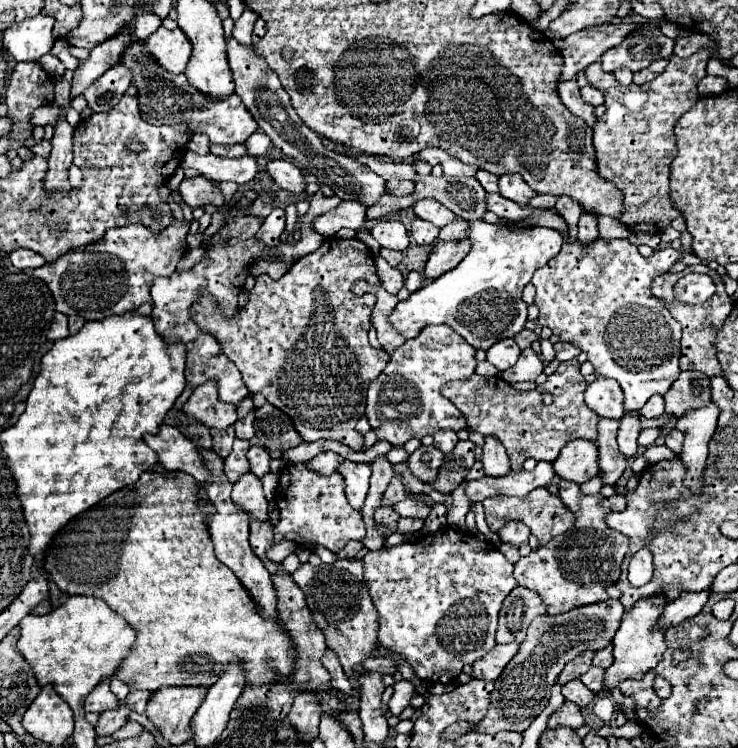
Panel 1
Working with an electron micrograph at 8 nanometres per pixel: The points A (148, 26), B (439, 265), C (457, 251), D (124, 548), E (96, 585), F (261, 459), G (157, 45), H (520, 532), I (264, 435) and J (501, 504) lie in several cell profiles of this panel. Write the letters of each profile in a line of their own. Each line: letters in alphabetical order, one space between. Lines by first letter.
A
B C
D E
F
G
H
I
J

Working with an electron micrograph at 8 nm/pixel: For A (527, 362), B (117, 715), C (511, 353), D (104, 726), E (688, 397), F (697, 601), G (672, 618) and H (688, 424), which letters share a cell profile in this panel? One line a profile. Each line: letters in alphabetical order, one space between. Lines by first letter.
A
B D
C
E
F G
H

